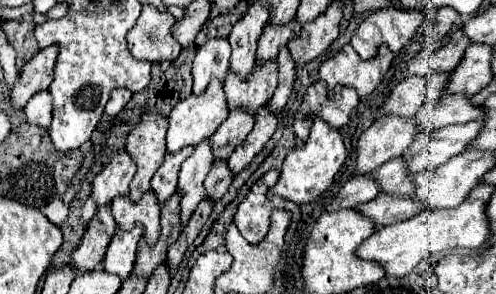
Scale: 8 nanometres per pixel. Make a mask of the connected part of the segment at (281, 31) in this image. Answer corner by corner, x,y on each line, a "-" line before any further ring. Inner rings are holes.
292,20
288,26
268,24
264,28
264,34
260,36
256,64
264,64
266,60
276,60
280,46
286,46
290,40
294,40
300,34
300,30
302,30
302,26
296,20

